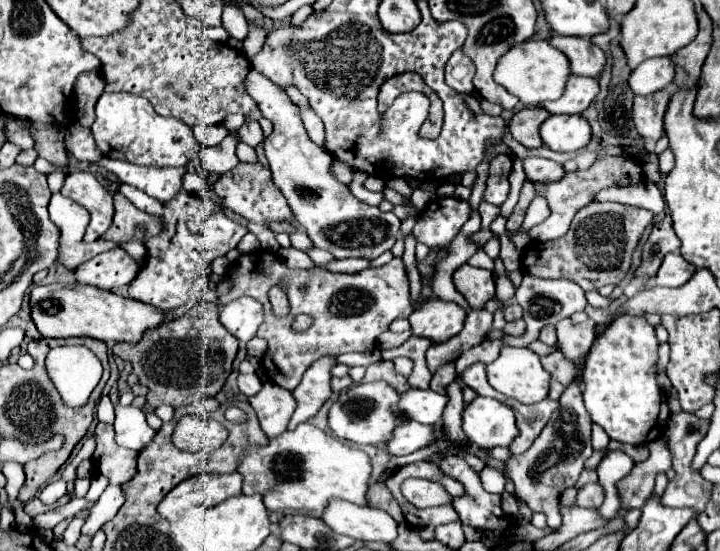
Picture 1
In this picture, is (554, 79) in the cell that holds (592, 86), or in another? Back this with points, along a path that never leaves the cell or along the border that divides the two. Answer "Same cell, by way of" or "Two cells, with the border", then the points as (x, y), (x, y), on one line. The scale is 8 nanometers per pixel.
Two cells, with the border (542, 105), (546, 101), (555, 101), (561, 98), (565, 89), (565, 84), (567, 83), (568, 77), (570, 76), (570, 73)

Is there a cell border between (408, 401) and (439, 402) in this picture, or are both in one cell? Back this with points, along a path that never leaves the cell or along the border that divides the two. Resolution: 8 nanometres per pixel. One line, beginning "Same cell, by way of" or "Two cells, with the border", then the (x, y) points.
Same cell, by way of (424, 403)

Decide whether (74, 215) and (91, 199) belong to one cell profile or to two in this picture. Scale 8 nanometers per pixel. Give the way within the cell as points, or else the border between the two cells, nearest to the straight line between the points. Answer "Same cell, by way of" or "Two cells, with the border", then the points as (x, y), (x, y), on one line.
Two cells, with the border (60, 193), (82, 205), (90, 216), (86, 232), (83, 236), (83, 242), (94, 243), (95, 240), (102, 239)

